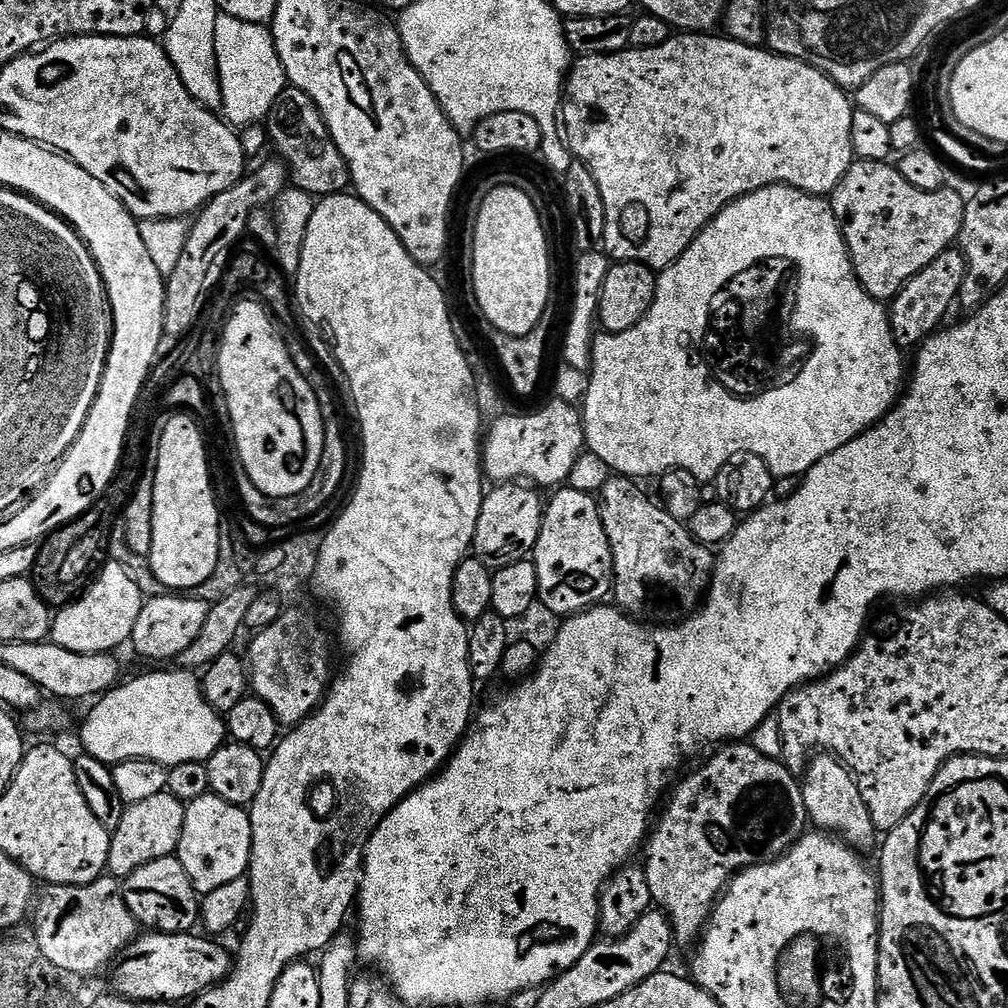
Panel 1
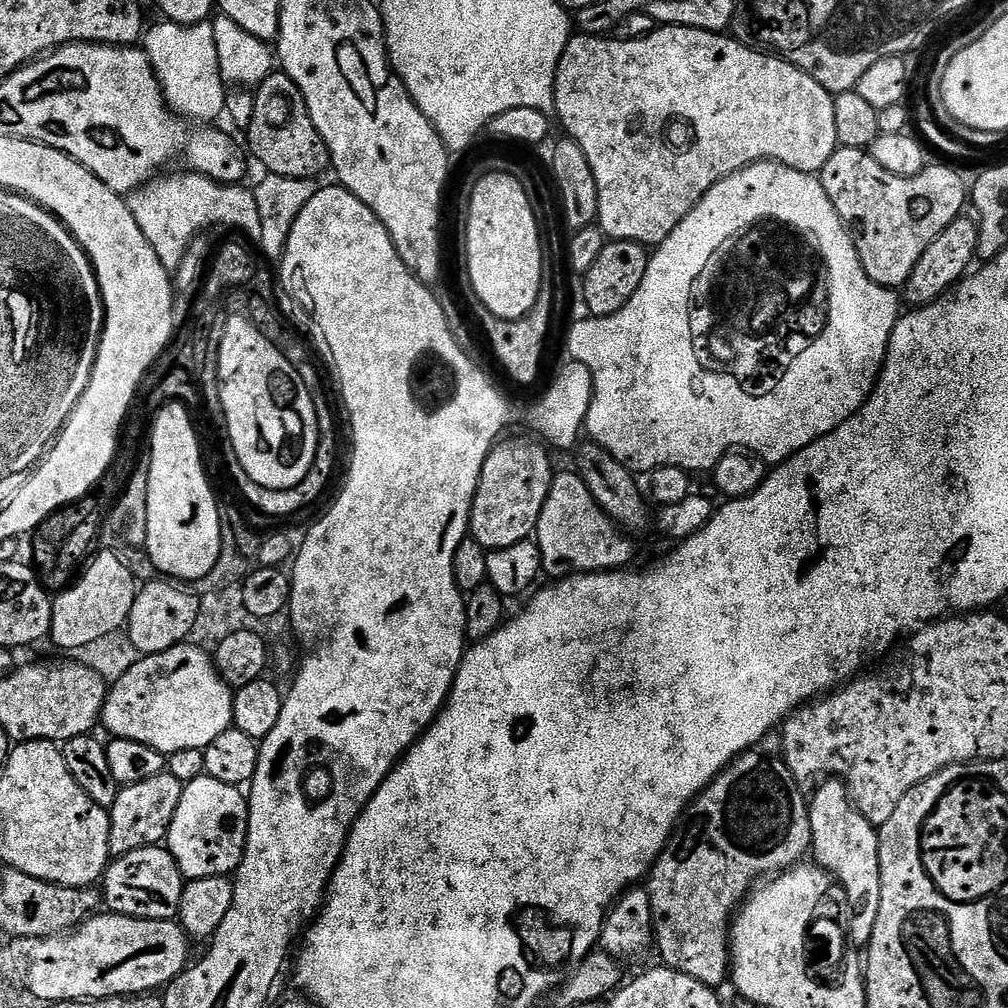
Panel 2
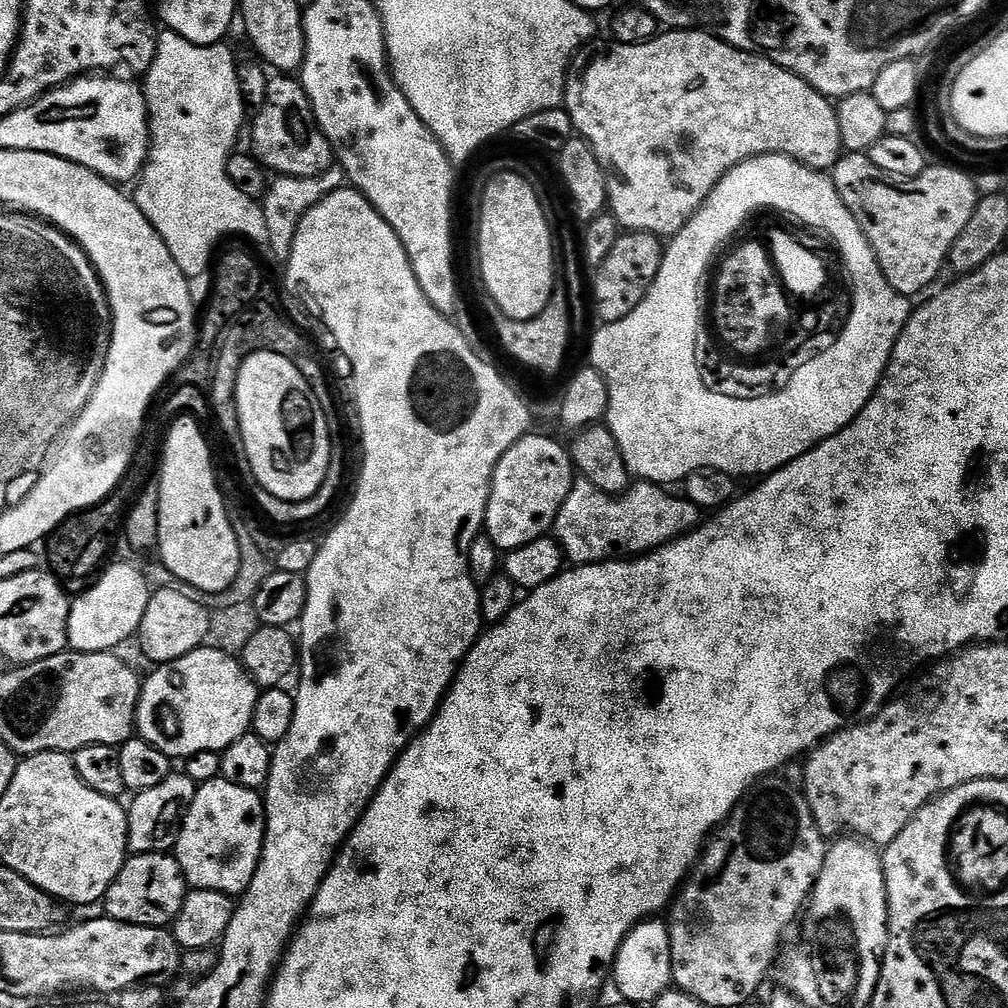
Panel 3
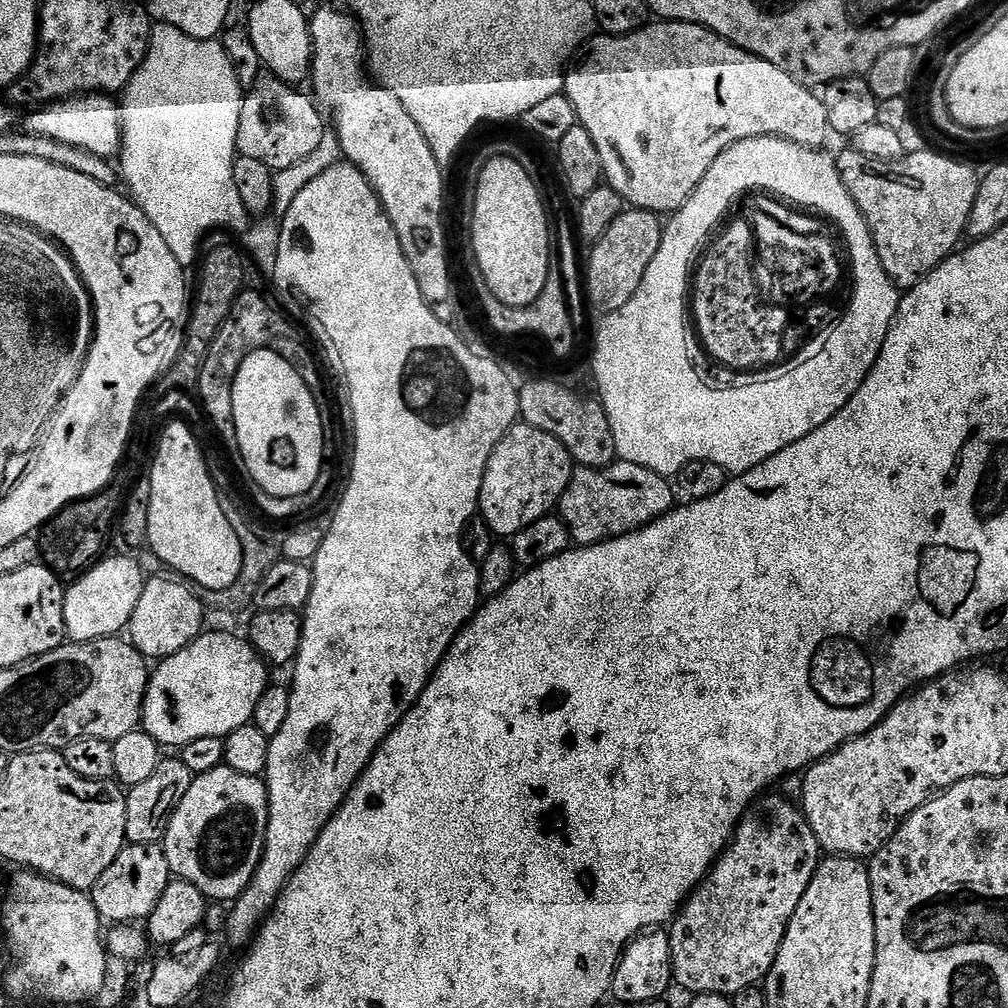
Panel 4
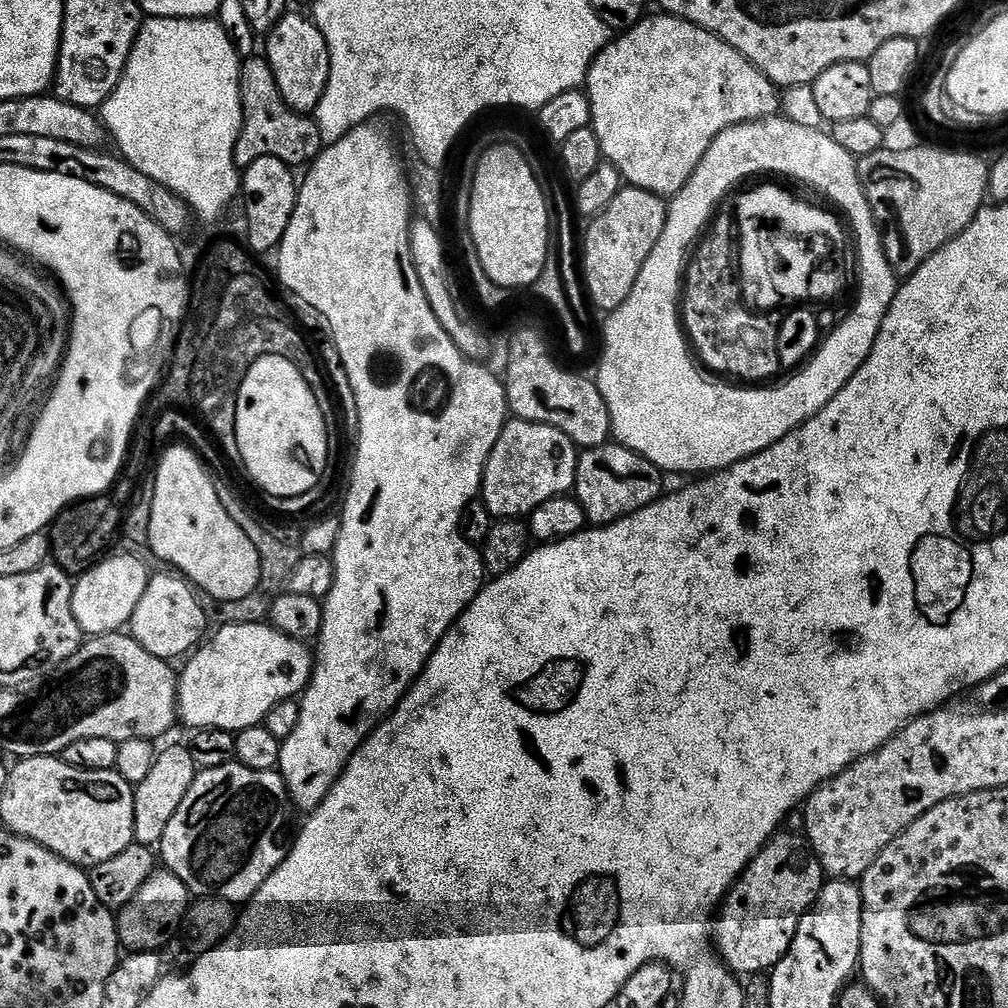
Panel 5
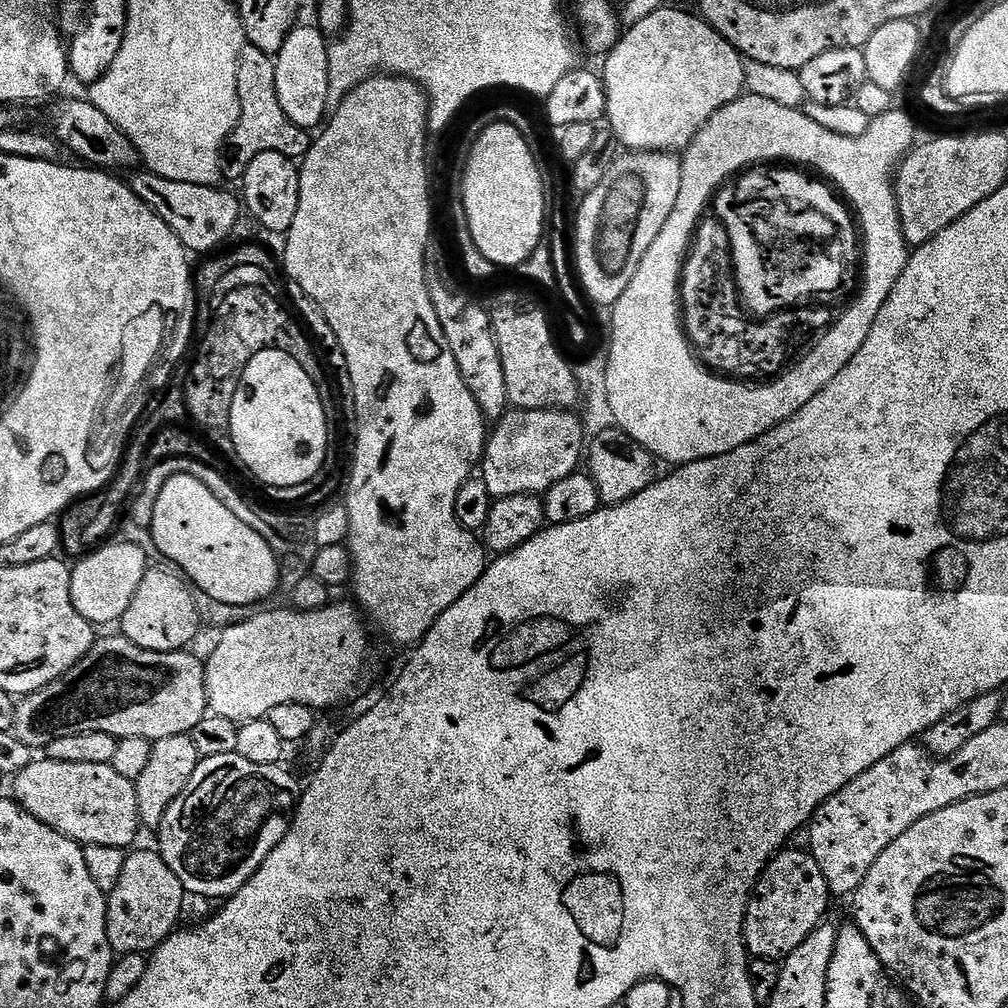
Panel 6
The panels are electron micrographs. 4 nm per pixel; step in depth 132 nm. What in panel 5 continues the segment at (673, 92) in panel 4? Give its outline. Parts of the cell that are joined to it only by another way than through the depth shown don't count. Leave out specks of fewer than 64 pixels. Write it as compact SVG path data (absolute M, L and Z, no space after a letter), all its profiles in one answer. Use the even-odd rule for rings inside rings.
M656 14L653 20L644 18L639 23L633 23L627 30L629 32L625 36L618 37L613 44L606 45L604 49L601 47L595 53L588 70L586 95L589 106L592 108L590 127L596 132L603 159L613 164L620 172L621 177L631 187L653 192L654 195L661 198L673 197L686 186L687 180L694 174L694 170L698 169L698 164L702 162L703 155L710 149L711 144L718 138L720 132L734 127L736 124L775 117L781 111L782 96L777 85L766 79L745 56L738 54L738 50L731 48L724 40L718 39L713 32L707 32L705 28L699 28L697 24L691 24L689 20L682 20L677 16L667 14Z

